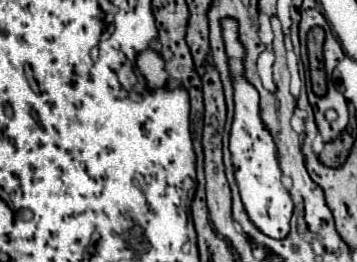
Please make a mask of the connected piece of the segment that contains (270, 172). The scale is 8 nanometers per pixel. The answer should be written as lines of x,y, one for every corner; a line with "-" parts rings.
222,20
222,34
226,42
226,52
230,58
230,70
234,80
234,122
230,130
230,152
234,162
234,174
240,188
240,196
244,202
244,208
250,216
250,220
268,236
272,238
284,238
290,228
290,216
292,216
292,198
288,190
280,182
280,168
276,160
276,146
270,136
270,132
262,126
258,116
258,92
242,78
242,60
244,60
244,48
238,42
238,26
234,20

